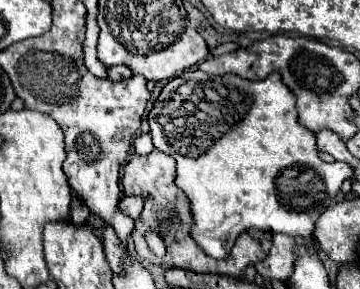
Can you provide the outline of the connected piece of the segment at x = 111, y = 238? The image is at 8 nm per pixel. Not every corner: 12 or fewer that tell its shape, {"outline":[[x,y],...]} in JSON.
{"outline":[[109,225],[101,227],[109,267],[121,271],[121,243]]}

